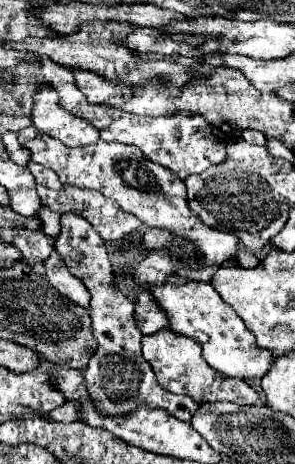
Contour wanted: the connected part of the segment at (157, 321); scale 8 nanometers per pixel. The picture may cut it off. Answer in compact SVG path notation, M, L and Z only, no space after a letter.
M35 127L21 129L17 133L17 137L19 137L19 143L31 151L31 161L55 171L63 185L101 191L105 197L115 199L123 211L129 211L135 217L139 217L147 227L165 227L191 241L185 245L171 245L154 249L157 256L154 259L152 256L144 259L133 271L133 275L135 275L133 281L137 285L135 321L143 335L151 335L151 333L167 327L165 313L155 305L153 297L147 293L145 287L151 283L163 283L167 277L177 275L178 267L172 263L170 255L183 257L183 259L195 257L199 263L193 263L193 269L207 267L207 265L219 265L225 259L237 255L237 237L233 233L209 229L205 223L201 223L201 219L187 205L185 183L179 177L173 177L171 171L167 171L161 165L155 165L153 161L143 157L143 153L139 153L139 149L135 149L135 145L97 141L95 145L71 149L71 147L65 147L61 141L47 137L45 133L39 133L39 129L35 129Z

